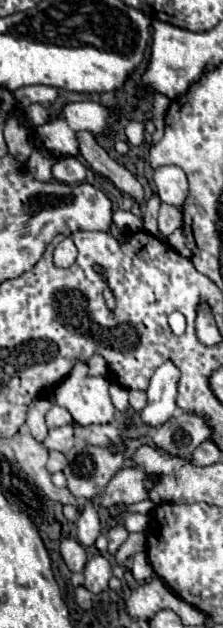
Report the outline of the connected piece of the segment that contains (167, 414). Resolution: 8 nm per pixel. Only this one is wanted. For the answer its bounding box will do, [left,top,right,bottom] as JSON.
[138,362,180,428]

